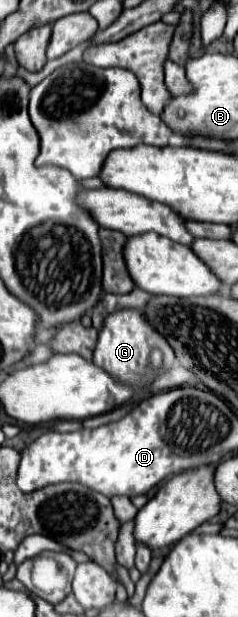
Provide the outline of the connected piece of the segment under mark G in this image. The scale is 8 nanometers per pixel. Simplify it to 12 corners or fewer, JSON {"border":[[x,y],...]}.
{"border":[[143,310],[103,320],[93,362],[123,382],[147,378],[155,346],[175,352]]}

